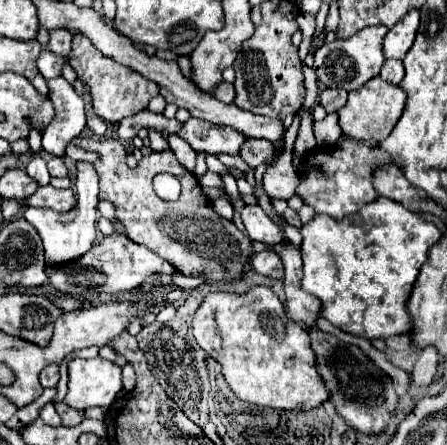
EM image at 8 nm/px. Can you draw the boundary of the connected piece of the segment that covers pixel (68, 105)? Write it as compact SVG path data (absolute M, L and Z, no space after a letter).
M64 78L48 80L48 88L56 106L56 118L42 132L42 146L48 154L64 158L66 146L80 138L80 132L86 126L84 102Z

